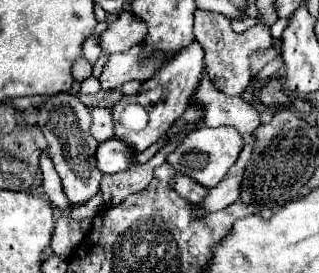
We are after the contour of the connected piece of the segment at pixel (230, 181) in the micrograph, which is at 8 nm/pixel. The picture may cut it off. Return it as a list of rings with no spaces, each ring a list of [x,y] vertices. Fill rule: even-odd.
[[[245,133],[243,139],[245,139],[245,147],[243,147],[239,159],[235,161],[233,169],[229,169],[229,173],[227,173],[227,177],[221,181],[221,185],[213,187],[213,189],[209,191],[209,197],[201,203],[205,209],[209,209],[209,211],[221,211],[221,209],[225,209],[227,205],[231,205],[231,203],[235,203],[235,201],[239,199],[239,195],[241,195],[243,171],[245,171],[245,165],[247,165],[247,161],[251,159],[253,149],[255,149],[255,145],[257,145],[257,139],[255,139],[253,133]]]

